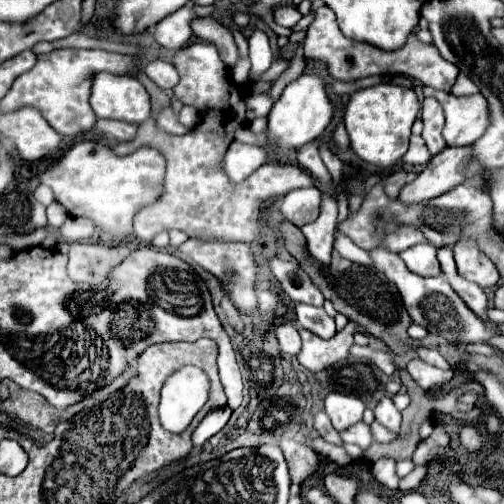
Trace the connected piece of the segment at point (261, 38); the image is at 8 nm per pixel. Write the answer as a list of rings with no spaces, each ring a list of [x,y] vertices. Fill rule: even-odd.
[[[255,30],[249,36],[249,60],[251,60],[251,76],[259,76],[261,72],[265,72],[271,62],[273,62],[273,52],[269,48],[269,40],[263,32]]]

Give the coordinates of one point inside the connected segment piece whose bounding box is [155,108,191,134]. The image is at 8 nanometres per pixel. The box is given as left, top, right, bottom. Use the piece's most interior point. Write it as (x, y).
(167, 120)

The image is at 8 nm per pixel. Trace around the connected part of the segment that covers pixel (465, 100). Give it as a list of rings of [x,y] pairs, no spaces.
[[[423,88],[425,94],[435,96],[445,112],[445,128],[443,138],[447,146],[469,146],[475,138],[489,126],[489,104],[481,94],[473,96],[453,96],[447,92],[435,92],[431,88]]]

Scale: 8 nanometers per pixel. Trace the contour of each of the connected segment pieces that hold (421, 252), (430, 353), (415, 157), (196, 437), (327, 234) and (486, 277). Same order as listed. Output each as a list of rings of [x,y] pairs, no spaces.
[[[429,242],[411,246],[399,256],[407,264],[407,268],[419,276],[439,276],[441,274],[441,266],[437,260],[437,248]]]
[[[417,348],[415,352],[417,352],[417,356],[419,356],[423,362],[427,362],[427,364],[431,364],[431,366],[437,366],[437,368],[441,368],[441,370],[449,370],[449,368],[451,368],[449,362],[447,362],[439,352],[435,352],[435,350]]]
[[[411,136],[411,144],[407,154],[403,156],[405,164],[413,164],[413,166],[425,166],[431,160],[431,154],[423,142],[421,136]]]
[[[219,408],[215,412],[209,412],[200,422],[192,434],[194,445],[203,445],[213,434],[218,433],[228,422],[232,410],[230,408]]]
[[[323,194],[319,218],[313,224],[307,224],[301,228],[301,232],[307,238],[309,254],[323,266],[331,264],[335,218],[337,218],[337,200],[331,194]]]
[[[463,240],[463,242],[455,244],[453,252],[455,252],[457,270],[463,278],[479,284],[481,288],[489,288],[499,282],[499,272],[495,268],[495,264],[479,252],[475,242]]]

